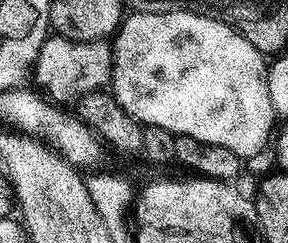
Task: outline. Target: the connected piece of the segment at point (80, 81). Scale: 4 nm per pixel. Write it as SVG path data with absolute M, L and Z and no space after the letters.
M46 37L37 56L36 88L48 100L61 107L77 103L85 93L101 91L110 84L113 73L113 51L109 41L72 41L66 37Z

